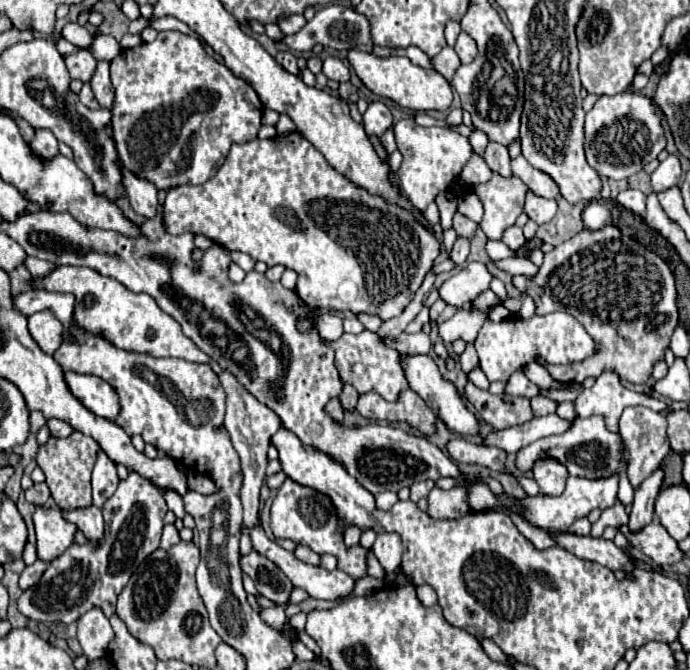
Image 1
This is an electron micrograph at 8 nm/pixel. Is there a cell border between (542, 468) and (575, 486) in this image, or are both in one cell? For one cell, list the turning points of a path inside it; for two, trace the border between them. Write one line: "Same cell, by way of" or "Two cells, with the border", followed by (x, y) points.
Two cells, with the border (539, 494), (547, 495), (548, 497), (559, 497), (564, 492), (566, 481), (568, 480), (569, 476)

